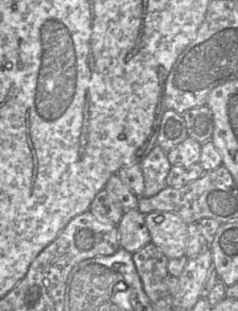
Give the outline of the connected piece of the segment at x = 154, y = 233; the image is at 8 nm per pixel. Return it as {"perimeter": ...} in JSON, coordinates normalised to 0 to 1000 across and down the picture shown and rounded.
{"perimeter":[[[639,678],[605,698],[634,781],[710,833],[782,823],[790,788],[782,714],[739,688],[697,678]]]}

